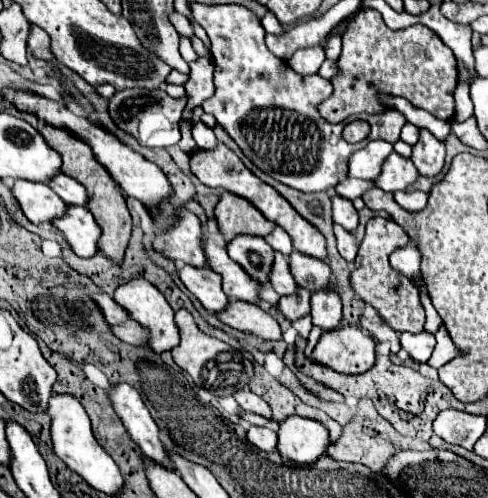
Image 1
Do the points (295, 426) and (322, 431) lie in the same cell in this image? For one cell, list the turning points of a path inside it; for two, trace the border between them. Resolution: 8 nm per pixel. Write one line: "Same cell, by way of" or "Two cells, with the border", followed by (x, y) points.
Same cell, by way of (309, 427)

